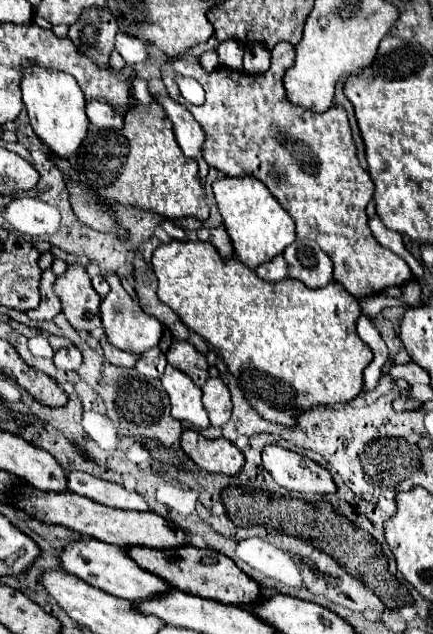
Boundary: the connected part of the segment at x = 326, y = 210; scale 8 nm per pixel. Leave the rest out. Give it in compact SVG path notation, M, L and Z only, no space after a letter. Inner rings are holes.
M282 41L272 49L272 63L266 73L248 75L230 69L216 69L214 73L206 73L200 67L198 59L178 57L162 67L162 81L166 83L170 97L180 105L184 105L206 133L204 141L206 163L210 167L216 167L228 177L256 177L258 181L262 181L296 221L296 237L314 239L320 245L320 249L332 259L336 271L334 279L340 285L344 285L348 293L352 293L356 299L364 299L384 291L386 287L392 285L400 287L412 279L412 273L406 261L400 259L390 249L382 247L372 237L370 227L366 225L366 205L372 199L374 183L356 159L348 117L342 107L330 107L326 113L312 113L302 107L294 107L290 101L286 101L282 77L286 69L292 67L292 63L294 63L294 45ZM174 73L182 77L192 77L204 87L206 101L200 107L190 105L182 97Z

